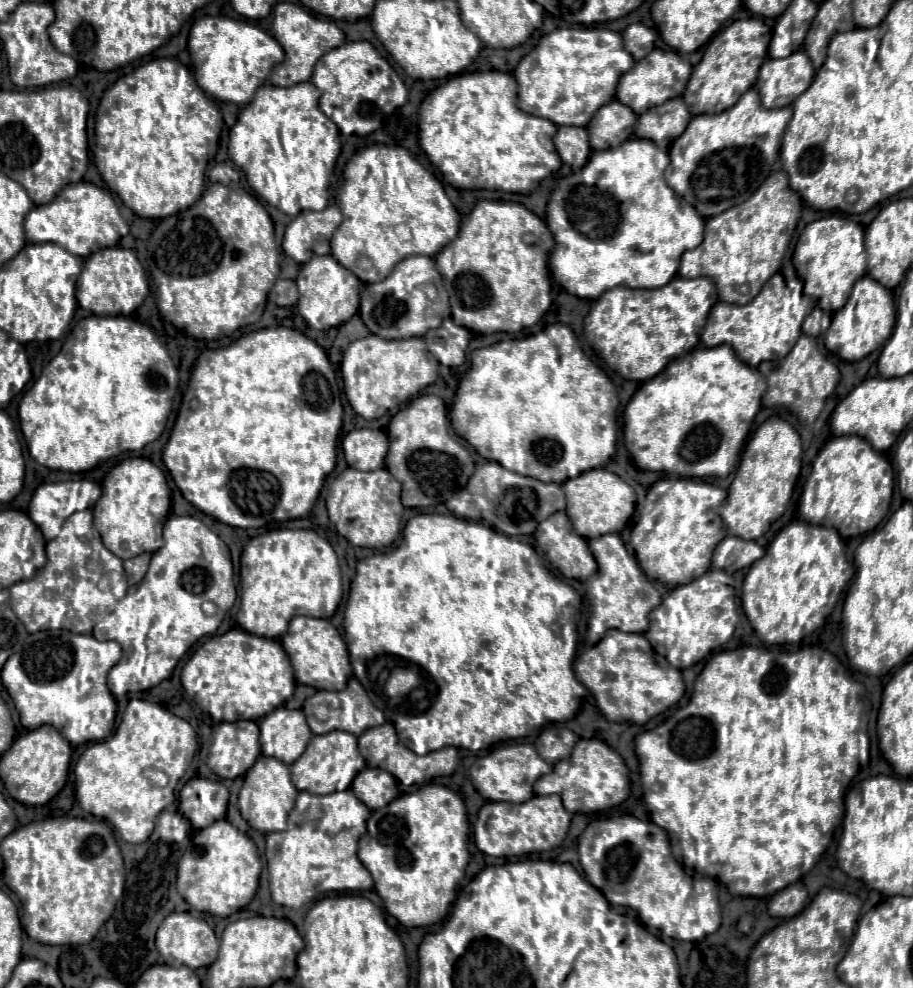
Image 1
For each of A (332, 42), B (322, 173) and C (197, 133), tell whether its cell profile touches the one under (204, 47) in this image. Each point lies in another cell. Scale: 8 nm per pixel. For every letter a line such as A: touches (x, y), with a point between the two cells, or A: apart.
A: touches (283, 52)
B: touches (253, 95)
C: touches (208, 94)

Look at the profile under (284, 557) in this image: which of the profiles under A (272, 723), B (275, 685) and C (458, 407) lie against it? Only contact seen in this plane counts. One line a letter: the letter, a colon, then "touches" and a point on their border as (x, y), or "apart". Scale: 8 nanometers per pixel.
A: apart
B: touches (256, 634)
C: apart

